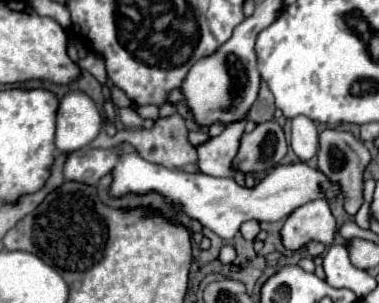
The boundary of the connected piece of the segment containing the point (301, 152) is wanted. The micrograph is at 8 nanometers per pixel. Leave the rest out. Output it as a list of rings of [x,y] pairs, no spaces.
[[[293,118],[291,120],[291,148],[301,162],[307,162],[315,156],[319,146],[319,132],[311,118]]]

